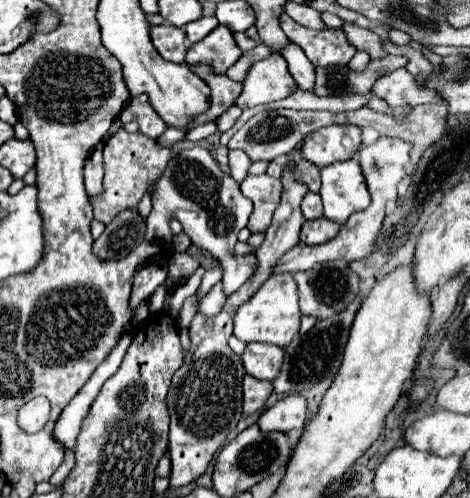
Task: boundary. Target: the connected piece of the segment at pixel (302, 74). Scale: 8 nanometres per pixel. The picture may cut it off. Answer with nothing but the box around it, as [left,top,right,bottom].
[283,44,315,92]

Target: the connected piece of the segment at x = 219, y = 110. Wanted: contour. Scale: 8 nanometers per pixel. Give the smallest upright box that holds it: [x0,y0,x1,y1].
[187,64,241,130]

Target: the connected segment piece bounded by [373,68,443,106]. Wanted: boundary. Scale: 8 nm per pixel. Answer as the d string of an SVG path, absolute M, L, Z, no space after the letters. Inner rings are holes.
M405 68L395 70L383 76L381 80L377 80L373 86L373 92L379 98L383 98L389 106L405 106L405 104L417 106L417 104L441 104L443 102L443 98L437 92L417 86L413 76Z

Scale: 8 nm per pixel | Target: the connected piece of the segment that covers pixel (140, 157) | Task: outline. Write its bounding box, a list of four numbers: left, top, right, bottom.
[88,128,171,224]

